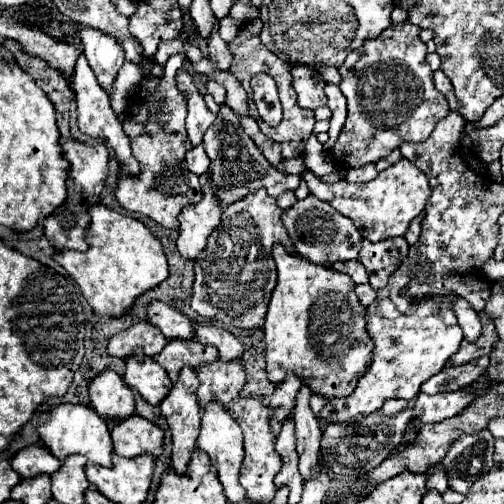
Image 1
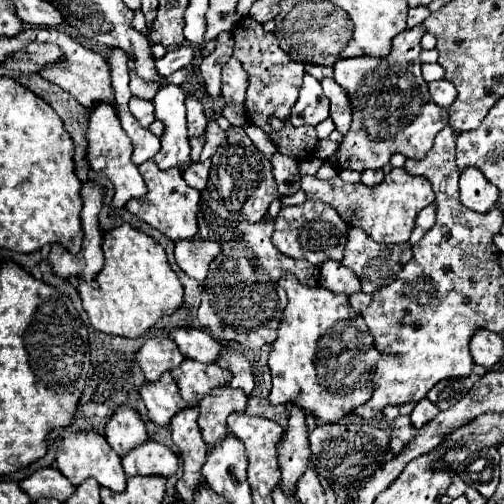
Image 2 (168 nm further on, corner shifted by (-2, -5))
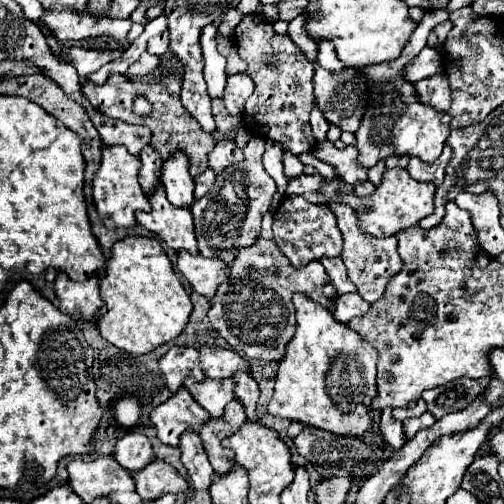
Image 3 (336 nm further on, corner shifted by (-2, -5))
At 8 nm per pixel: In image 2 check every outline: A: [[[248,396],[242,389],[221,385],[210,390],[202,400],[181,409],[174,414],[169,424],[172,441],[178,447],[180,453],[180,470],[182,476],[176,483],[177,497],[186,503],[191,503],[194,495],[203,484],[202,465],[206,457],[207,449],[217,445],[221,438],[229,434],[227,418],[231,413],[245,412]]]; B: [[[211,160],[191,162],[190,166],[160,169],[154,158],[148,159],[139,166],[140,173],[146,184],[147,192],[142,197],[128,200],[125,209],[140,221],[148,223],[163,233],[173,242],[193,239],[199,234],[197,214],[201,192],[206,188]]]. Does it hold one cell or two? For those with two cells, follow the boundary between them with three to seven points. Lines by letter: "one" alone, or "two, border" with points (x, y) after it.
A: two, border (197, 402), (199, 406), (196, 420), (197, 425), (201, 437), (210, 446)
B: two, border (184, 169), (182, 171), (183, 179), (200, 192)

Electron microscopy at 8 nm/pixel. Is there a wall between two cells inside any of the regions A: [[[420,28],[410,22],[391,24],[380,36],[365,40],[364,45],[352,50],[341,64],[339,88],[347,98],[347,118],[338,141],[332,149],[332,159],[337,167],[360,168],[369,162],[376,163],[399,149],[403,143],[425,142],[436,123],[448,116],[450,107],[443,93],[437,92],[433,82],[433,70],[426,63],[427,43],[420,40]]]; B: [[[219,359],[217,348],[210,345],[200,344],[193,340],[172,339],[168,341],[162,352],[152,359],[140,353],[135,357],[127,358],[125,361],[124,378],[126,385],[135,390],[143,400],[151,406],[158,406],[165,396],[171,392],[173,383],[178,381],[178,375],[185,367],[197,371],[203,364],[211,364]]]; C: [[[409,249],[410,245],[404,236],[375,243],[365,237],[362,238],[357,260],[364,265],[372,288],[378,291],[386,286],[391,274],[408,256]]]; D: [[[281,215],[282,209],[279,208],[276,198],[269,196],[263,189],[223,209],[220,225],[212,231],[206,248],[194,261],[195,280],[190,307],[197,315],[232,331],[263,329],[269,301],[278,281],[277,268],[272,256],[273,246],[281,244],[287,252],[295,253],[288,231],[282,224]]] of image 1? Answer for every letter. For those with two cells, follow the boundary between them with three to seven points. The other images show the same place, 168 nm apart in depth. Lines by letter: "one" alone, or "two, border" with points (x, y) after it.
A: one
B: two, border (154, 360), (165, 371), (173, 382)
C: one
D: one

